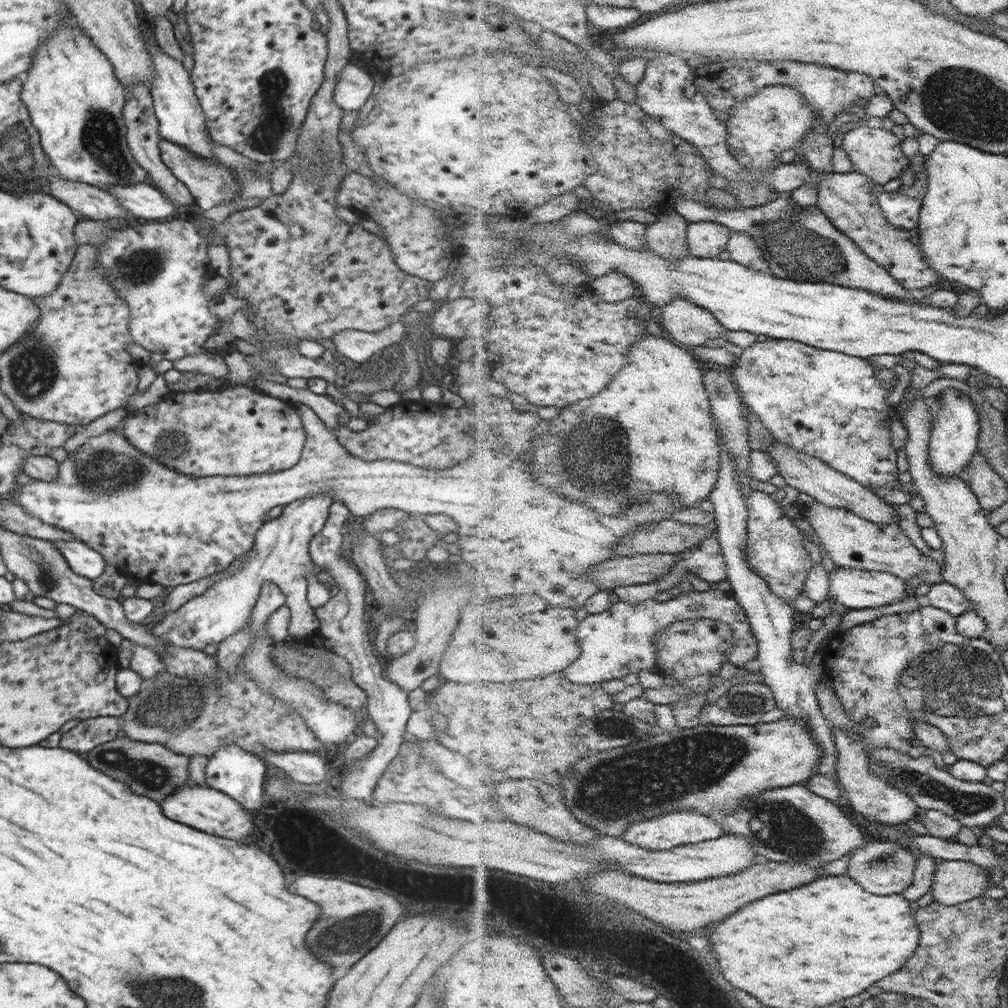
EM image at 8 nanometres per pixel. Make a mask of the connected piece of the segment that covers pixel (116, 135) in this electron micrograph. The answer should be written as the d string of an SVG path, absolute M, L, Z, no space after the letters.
M70 22L61 24L60 28L58 28L56 33L54 33L54 36L52 36L46 44L42 44L42 46L38 48L38 52L36 52L36 56L34 56L31 67L27 70L26 77L23 79L20 97L29 112L31 123L39 132L42 150L45 152L48 160L51 161L51 166L54 170L66 180L71 180L75 183L86 183L90 186L98 187L109 192L109 188L114 185L129 185L149 182L147 172L136 162L136 159L132 156L127 143L127 128L122 116L122 107L124 106L127 94L123 87L124 84L116 78L113 64L108 60L108 57L98 47L96 47L94 41L90 40L87 33L83 33L83 30L80 30L78 26L78 24L71 25Z

